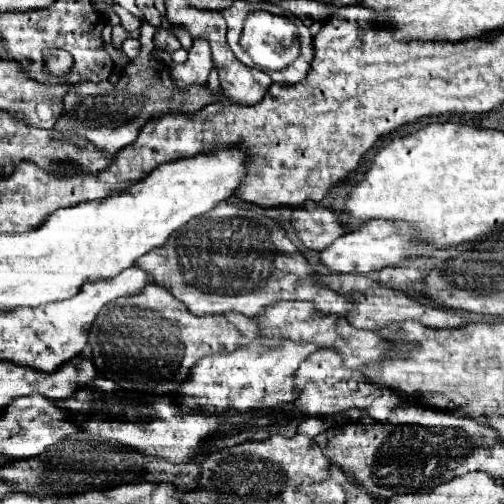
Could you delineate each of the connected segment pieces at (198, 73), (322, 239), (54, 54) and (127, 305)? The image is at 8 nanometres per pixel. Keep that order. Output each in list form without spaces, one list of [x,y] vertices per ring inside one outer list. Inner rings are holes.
[[[194,39],[192,49],[188,51],[188,59],[182,65],[172,65],[172,79],[178,87],[200,83],[204,85],[208,73],[212,69],[212,51],[206,39]]]
[[[306,201],[292,211],[292,225],[298,231],[298,237],[308,249],[322,251],[334,239],[346,233],[344,225],[338,221],[332,209],[324,209],[312,201]]]
[[[62,49],[44,51],[43,60],[46,61],[48,71],[52,71],[52,73],[66,73],[72,67],[72,57],[68,53],[64,53]]]
[[[148,283],[140,293],[106,305],[90,329],[88,343],[94,367],[102,377],[116,381],[132,393],[168,395],[178,389],[182,377],[186,377],[198,357],[216,351],[234,351],[240,337],[240,331],[226,317],[194,317],[168,289]]]

